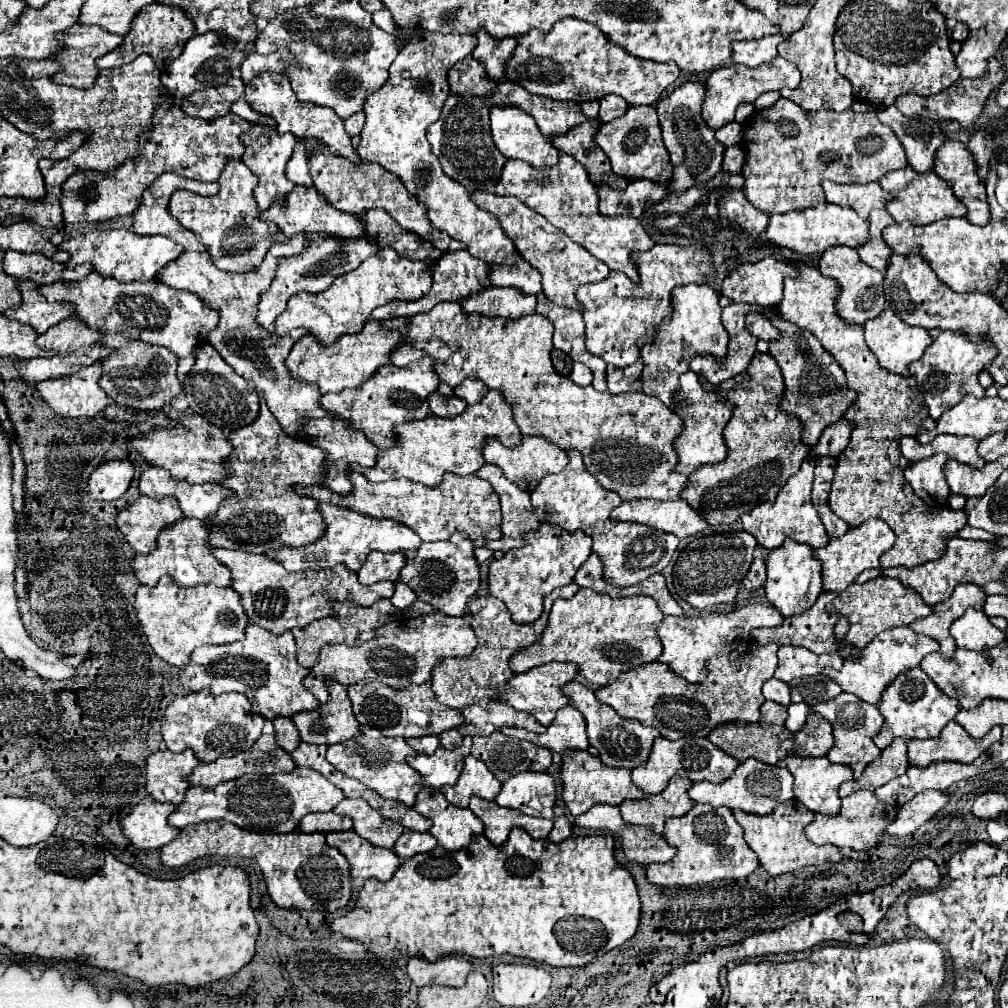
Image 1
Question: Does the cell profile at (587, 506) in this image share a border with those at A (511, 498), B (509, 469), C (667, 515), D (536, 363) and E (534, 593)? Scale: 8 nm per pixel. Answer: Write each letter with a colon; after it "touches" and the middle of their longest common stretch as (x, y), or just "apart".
A: touches (533, 508)
B: touches (552, 473)
C: touches (641, 523)
D: touches (594, 476)
E: touches (571, 531)

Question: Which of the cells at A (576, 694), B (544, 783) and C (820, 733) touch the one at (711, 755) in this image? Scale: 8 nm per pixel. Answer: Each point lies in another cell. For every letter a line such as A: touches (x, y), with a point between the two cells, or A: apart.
A: touches (649, 754)
B: apart
C: touches (722, 750)

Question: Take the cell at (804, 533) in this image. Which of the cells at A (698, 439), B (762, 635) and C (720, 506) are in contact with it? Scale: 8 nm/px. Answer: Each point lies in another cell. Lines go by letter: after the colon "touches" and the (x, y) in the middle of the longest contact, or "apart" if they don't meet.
A: apart
B: apart
C: touches (777, 493)

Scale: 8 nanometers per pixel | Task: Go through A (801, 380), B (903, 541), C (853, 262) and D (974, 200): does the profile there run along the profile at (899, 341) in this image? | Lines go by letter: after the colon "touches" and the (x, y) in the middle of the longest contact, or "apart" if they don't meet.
A: apart
B: touches (877, 357)
C: touches (874, 316)
D: apart

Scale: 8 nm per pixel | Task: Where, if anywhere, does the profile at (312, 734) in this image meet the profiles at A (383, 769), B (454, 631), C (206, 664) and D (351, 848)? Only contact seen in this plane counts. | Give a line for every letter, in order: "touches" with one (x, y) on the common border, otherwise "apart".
A: touches (346, 740)
B: touches (328, 690)
C: touches (306, 710)
D: apart

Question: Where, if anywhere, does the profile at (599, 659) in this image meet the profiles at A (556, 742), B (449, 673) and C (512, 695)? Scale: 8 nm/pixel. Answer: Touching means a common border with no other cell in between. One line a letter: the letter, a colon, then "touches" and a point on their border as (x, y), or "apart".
A: apart
B: touches (544, 629)
C: touches (550, 662)

